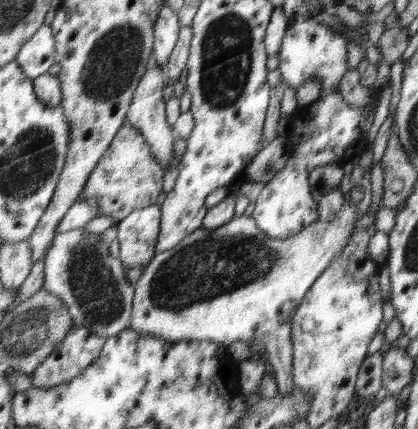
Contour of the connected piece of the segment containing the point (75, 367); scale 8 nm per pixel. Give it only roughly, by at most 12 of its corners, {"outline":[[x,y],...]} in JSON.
{"outline":[[75,327],[38,372],[31,387],[54,388],[98,360],[102,336]]}

